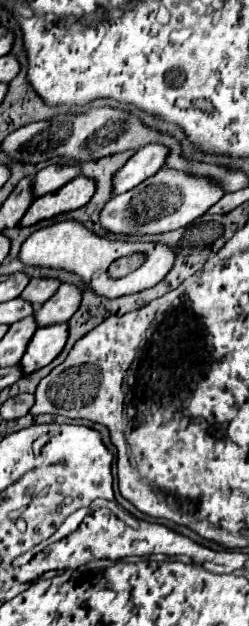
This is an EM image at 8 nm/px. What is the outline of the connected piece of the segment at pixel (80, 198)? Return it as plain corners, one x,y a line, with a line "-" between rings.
78,175
76,179
66,183
56,193
36,197
36,201
32,203
32,207
28,209
28,215
24,215
20,225
28,227
28,225
34,225
42,219
50,219
54,215
78,209
92,199
94,191
96,191
94,179
90,179
86,175

